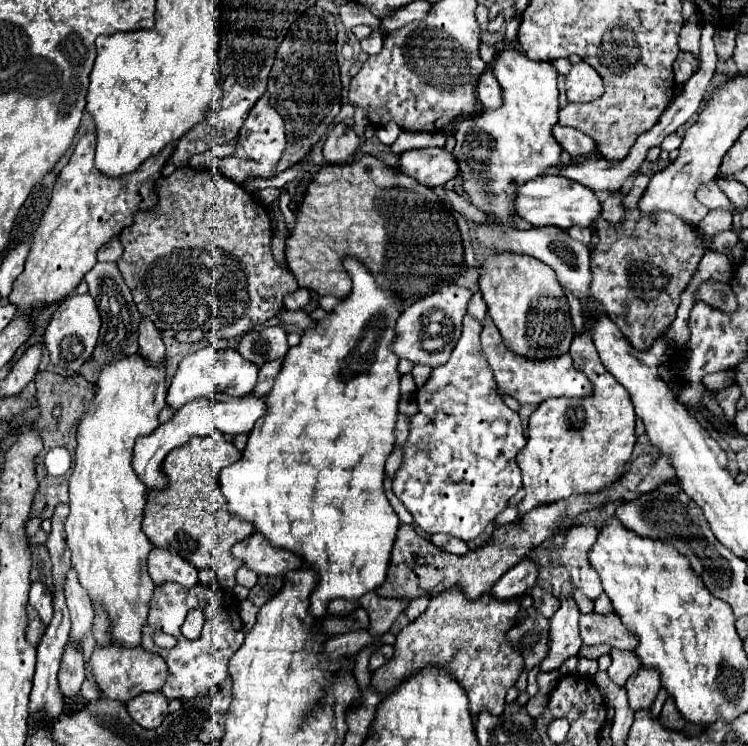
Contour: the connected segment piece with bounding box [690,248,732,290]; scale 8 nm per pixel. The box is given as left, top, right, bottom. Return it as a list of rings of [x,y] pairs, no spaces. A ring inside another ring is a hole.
[[[708,248],[698,264],[698,270],[690,282],[692,290],[698,290],[700,284],[708,280],[718,280],[718,282],[728,282],[732,276],[732,262],[724,258],[720,252]]]

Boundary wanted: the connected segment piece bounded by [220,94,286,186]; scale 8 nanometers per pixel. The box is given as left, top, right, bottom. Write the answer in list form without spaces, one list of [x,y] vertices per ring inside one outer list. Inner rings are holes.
[[[264,94],[254,104],[254,108],[250,110],[244,126],[240,128],[236,152],[232,156],[220,160],[220,170],[226,178],[230,178],[232,182],[238,182],[240,186],[246,186],[246,182],[252,176],[272,178],[274,174],[278,174],[278,162],[280,162],[282,152],[284,152],[284,146],[286,146],[286,136],[284,136],[282,116],[268,104],[268,98]]]

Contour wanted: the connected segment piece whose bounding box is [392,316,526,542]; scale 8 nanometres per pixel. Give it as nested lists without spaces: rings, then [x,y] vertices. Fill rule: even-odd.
[[[464,316],[462,336],[450,360],[434,368],[426,384],[416,390],[418,412],[410,416],[408,440],[402,448],[402,466],[392,480],[394,494],[426,534],[432,536],[444,532],[464,542],[478,538],[480,532],[492,524],[498,512],[506,508],[510,496],[522,488],[516,454],[526,444],[520,416],[512,412],[496,392],[494,374],[482,352],[480,332],[482,324],[470,316]]]

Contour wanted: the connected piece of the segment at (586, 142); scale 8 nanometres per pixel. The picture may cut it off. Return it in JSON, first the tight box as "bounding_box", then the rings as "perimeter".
{"bounding_box":[554,124,598,156],"perimeter":[[[558,124],[558,126],[554,126],[554,134],[556,134],[560,146],[562,146],[570,156],[580,156],[580,154],[598,152],[598,144],[596,144],[590,136],[578,132],[578,130],[574,130],[574,128],[566,128],[566,126],[560,126],[560,124]]]}

